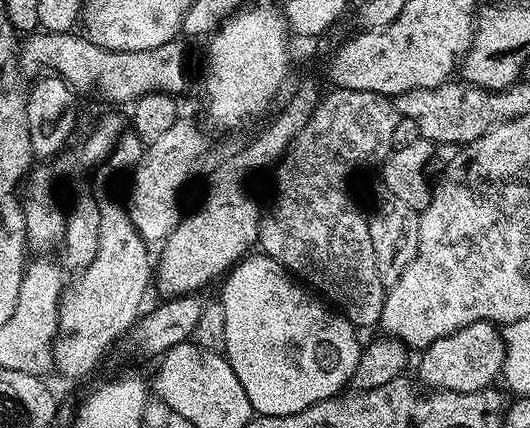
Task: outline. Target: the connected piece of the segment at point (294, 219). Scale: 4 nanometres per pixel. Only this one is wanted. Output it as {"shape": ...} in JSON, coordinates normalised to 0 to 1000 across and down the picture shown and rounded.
{"shape":[[[636,203],[621,213],[625,217],[617,227],[613,220],[602,234],[598,255],[566,306],[566,315],[558,315],[543,355],[515,388],[517,472],[509,488],[506,479],[500,491],[487,542],[485,579],[500,598],[526,610],[549,640],[570,638],[568,654],[587,678],[606,687],[625,715],[634,717],[636,729],[657,743],[662,759],[711,762],[721,748],[721,706],[728,699],[732,675],[717,661],[717,643],[709,633],[709,586],[702,586],[702,558],[694,549],[698,512],[692,491],[675,481],[660,421],[674,395],[683,395],[689,386],[711,388],[745,346],[742,320],[728,320],[728,311],[745,313],[743,269],[749,259],[743,248],[736,264],[728,264],[728,273],[713,273],[706,255],[721,255],[721,245],[728,245],[736,231],[726,227],[723,236],[713,236],[719,224],[715,217],[706,227],[691,227],[694,213]]]}

